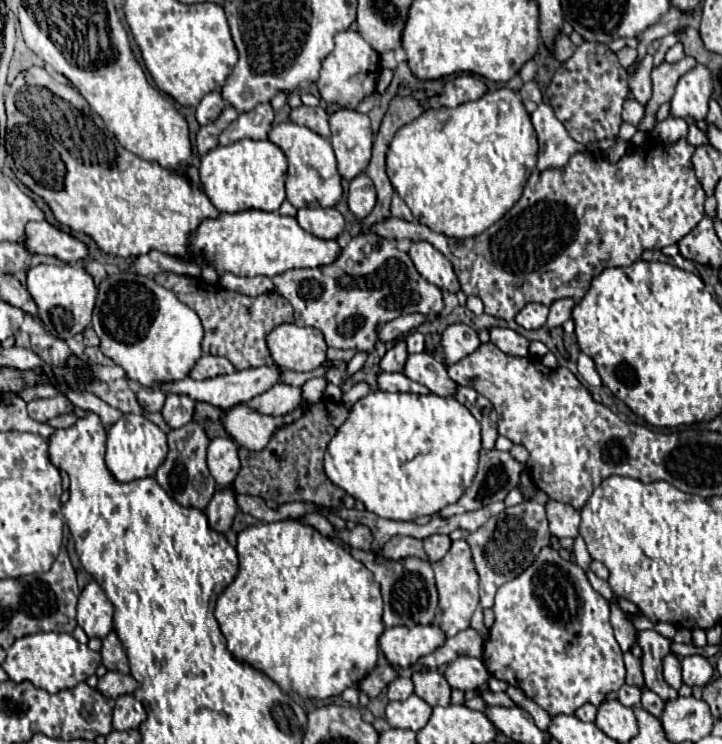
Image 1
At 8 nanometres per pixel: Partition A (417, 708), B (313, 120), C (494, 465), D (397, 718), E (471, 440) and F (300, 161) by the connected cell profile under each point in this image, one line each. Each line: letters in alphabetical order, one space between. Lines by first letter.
A D
B
C
E
F

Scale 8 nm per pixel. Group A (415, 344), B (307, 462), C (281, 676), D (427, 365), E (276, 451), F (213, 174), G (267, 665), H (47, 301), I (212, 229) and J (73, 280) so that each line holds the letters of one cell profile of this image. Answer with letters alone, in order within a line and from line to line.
A
B E
C G
D
F
H J
I

